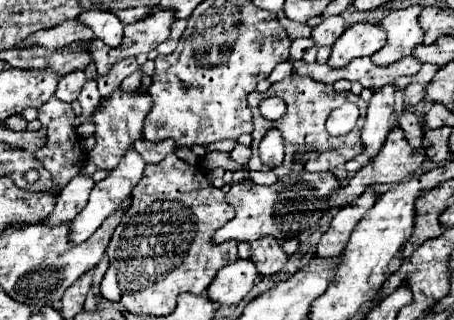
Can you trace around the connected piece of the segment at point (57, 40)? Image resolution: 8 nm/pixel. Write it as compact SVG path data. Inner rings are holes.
M70 19L58 27L46 29L46 31L36 31L34 35L26 37L22 41L20 47L46 47L50 51L62 49L72 45L74 41L90 41L92 39L92 31L88 27L84 27L82 23L78 23L76 19Z

